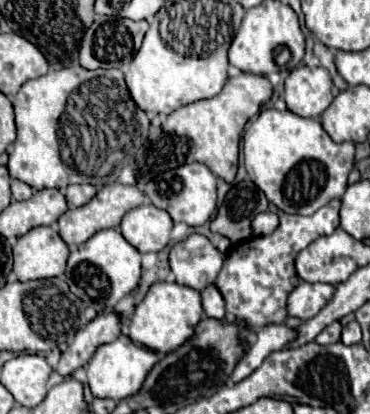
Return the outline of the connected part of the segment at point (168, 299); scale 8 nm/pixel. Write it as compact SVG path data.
M156 283L150 287L146 297L138 303L132 319L128 337L136 345L144 345L156 353L176 351L186 339L192 337L194 327L202 319L202 301L196 289L178 285L178 283Z

